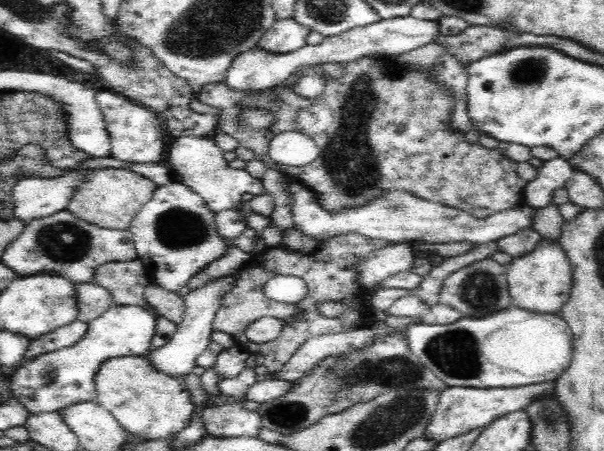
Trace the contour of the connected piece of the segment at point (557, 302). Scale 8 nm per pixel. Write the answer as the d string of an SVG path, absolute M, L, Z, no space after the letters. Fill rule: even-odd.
M559 241L541 242L522 257L516 257L507 268L509 294L514 306L542 314L558 314L569 300L573 282L573 267Z

